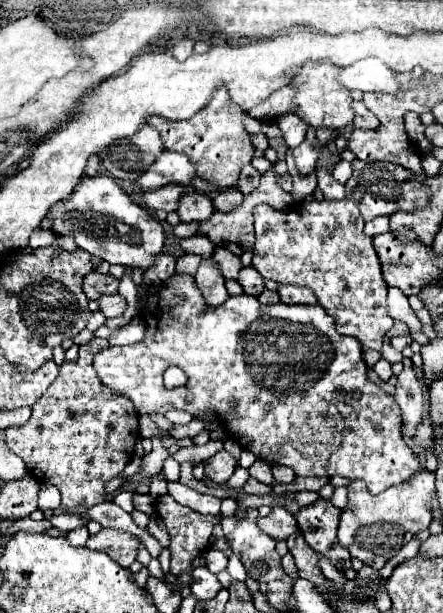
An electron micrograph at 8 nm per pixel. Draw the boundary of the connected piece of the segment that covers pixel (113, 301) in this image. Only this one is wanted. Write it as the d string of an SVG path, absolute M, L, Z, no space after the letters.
M115 294L115 296L103 296L97 300L99 302L99 312L105 316L105 318L115 318L115 316L121 316L127 308L127 302Z

